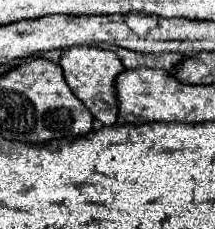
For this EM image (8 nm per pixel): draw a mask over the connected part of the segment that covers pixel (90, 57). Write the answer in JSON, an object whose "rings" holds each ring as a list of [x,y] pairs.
{"rings":[[[69,48],[63,52],[63,58],[59,64],[63,68],[69,88],[91,110],[95,120],[103,122],[103,126],[117,124],[119,116],[117,116],[115,80],[125,70],[121,60],[117,58],[117,54],[113,50],[101,50],[101,48]]]}

